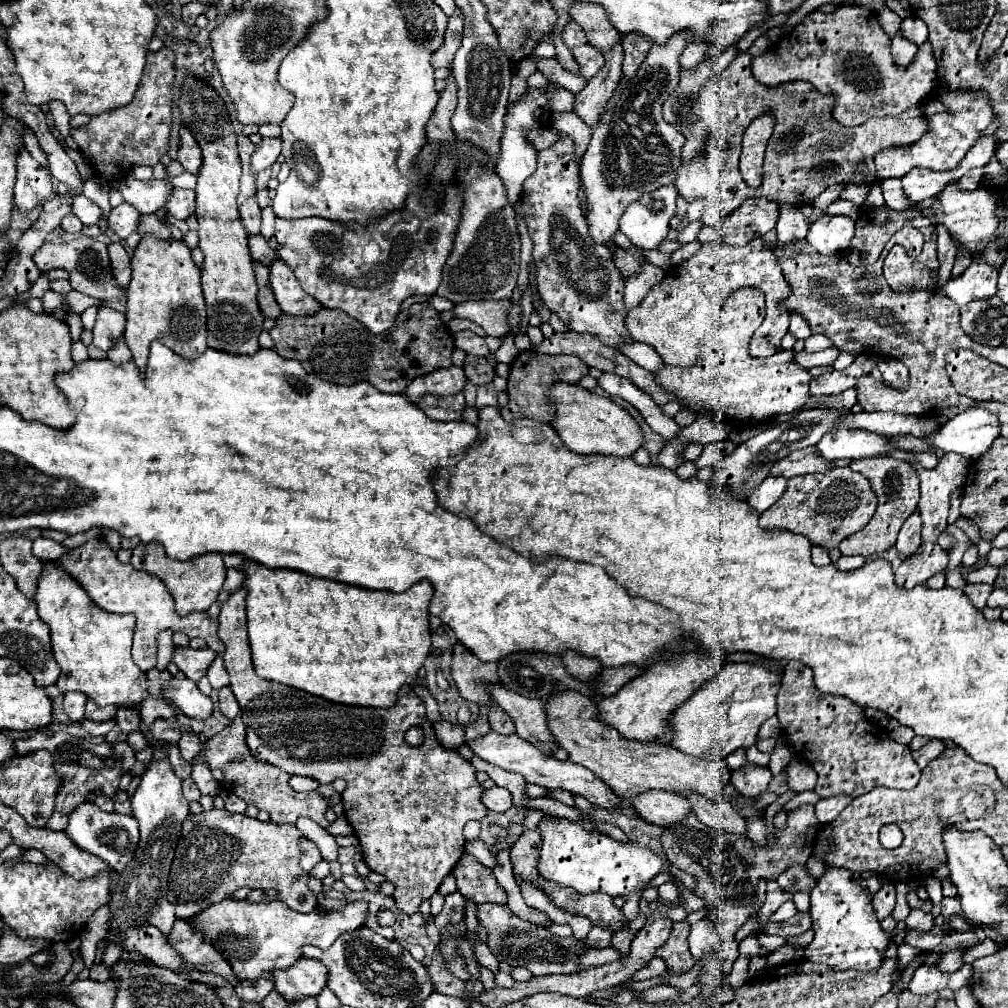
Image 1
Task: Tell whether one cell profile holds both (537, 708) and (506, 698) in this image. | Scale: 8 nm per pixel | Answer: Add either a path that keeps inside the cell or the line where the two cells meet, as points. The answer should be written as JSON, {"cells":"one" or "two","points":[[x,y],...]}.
{"cells":"one","points":[[521,703]]}

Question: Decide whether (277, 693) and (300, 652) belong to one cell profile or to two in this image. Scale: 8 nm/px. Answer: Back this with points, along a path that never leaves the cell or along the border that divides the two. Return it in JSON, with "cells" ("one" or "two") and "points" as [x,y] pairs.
{"cells":"two","points":[[248,593],[246,596],[247,631],[252,664],[256,674],[266,680],[273,680],[274,682],[303,690],[336,704],[361,707]]}

